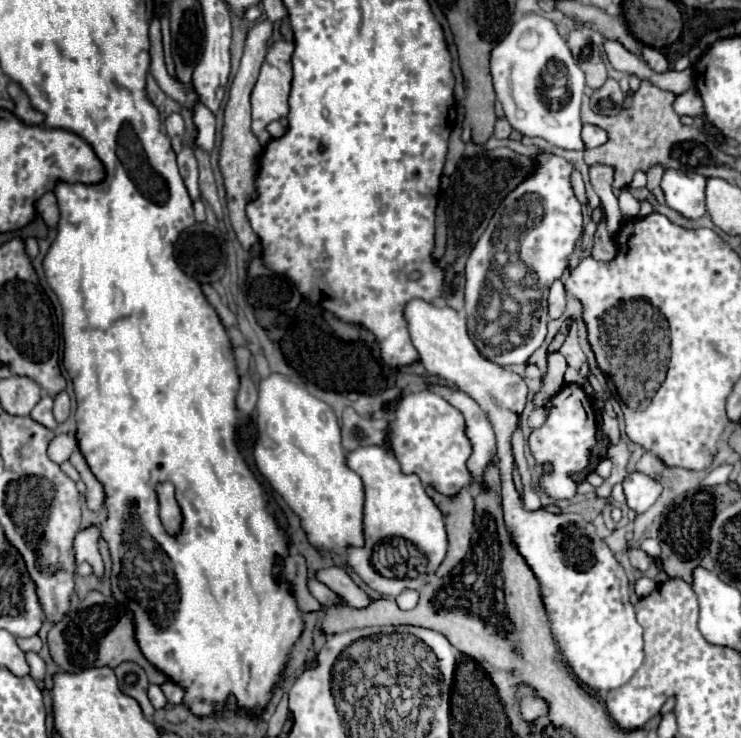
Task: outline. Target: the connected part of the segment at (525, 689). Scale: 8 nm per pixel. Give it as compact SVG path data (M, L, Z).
M520 686L518 702L520 702L520 716L528 722L534 722L538 716L546 712L546 704L532 694L530 686Z

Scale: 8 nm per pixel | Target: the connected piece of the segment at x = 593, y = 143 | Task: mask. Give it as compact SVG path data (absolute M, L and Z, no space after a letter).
M584 124L582 126L582 142L586 148L596 148L596 146L602 146L604 142L608 140L606 132L598 126L592 126L592 124Z

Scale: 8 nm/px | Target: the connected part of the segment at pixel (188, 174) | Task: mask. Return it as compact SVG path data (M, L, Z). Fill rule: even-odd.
M184 146L178 154L178 166L180 166L180 174L182 174L182 180L188 188L188 194L192 198L192 202L198 200L200 196L200 190L198 190L198 168L196 168L196 158L194 158L194 152L190 146Z

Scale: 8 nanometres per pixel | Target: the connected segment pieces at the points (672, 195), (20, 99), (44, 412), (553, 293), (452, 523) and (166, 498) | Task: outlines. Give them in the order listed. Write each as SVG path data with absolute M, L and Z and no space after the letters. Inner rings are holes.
M664 170L662 190L666 196L666 206L678 210L686 220L698 220L706 216L704 188L706 178L700 174Z
M10 82L10 84L8 84L8 94L12 96L12 100L14 100L14 104L16 104L14 114L16 114L22 122L32 124L32 126L38 126L38 124L44 122L44 114L32 108L30 98L28 98L28 94L24 92L24 88L22 88L20 84Z
M44 394L40 398L40 402L34 406L34 410L30 412L30 418L34 418L38 424L46 426L48 430L56 430L56 426L58 426L52 416L52 404L54 404L54 400L48 394Z
M556 280L550 286L550 294L548 294L548 306L550 306L550 318L560 318L566 306L566 292L564 292L564 284L562 280Z
M426 486L426 492L446 518L450 548L438 570L448 572L466 556L470 548L470 534L474 528L474 498L470 496L468 488L462 488L456 496L444 496L432 486Z
M166 482L158 486L158 496L160 496L160 516L164 520L164 526L168 528L170 534L176 534L180 530L180 508L174 500L174 488Z

